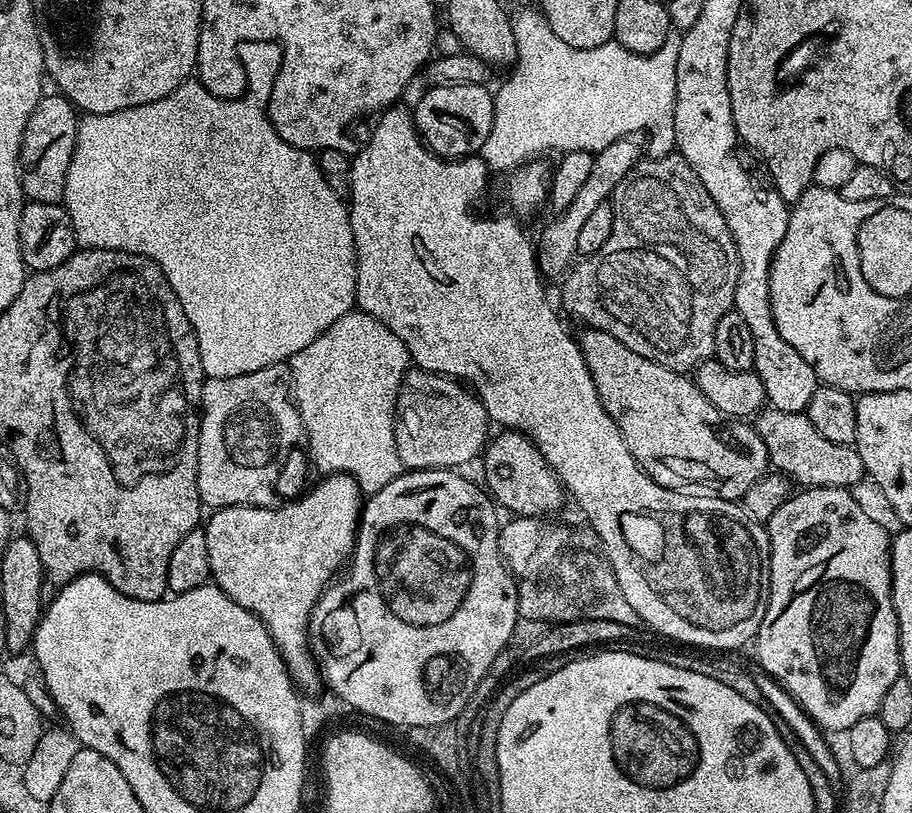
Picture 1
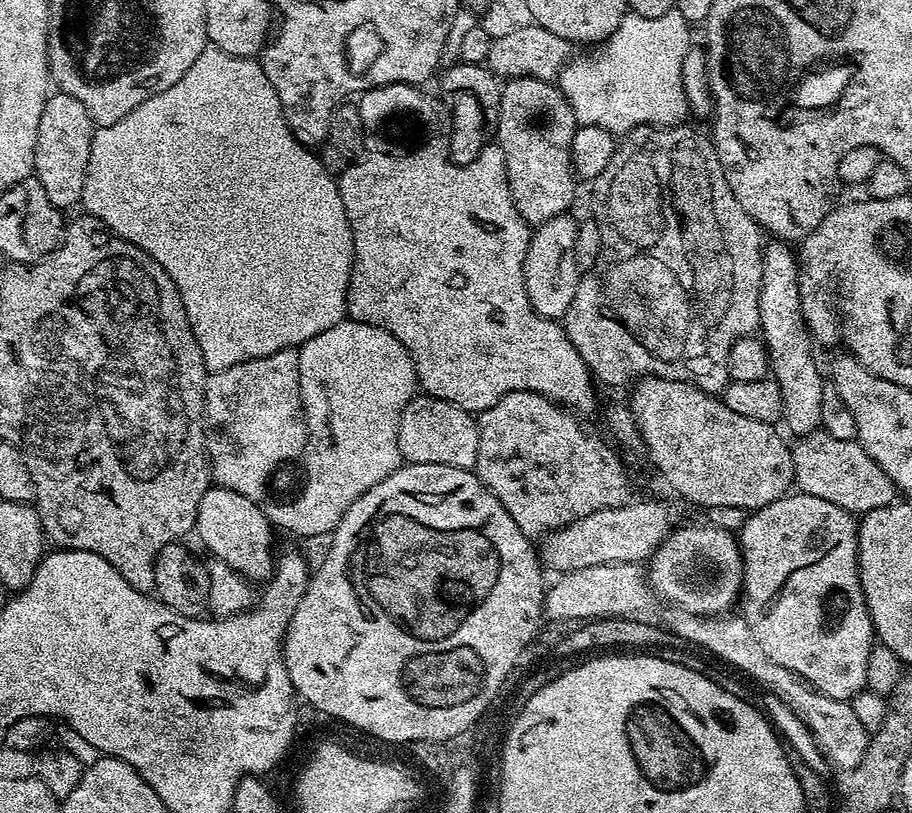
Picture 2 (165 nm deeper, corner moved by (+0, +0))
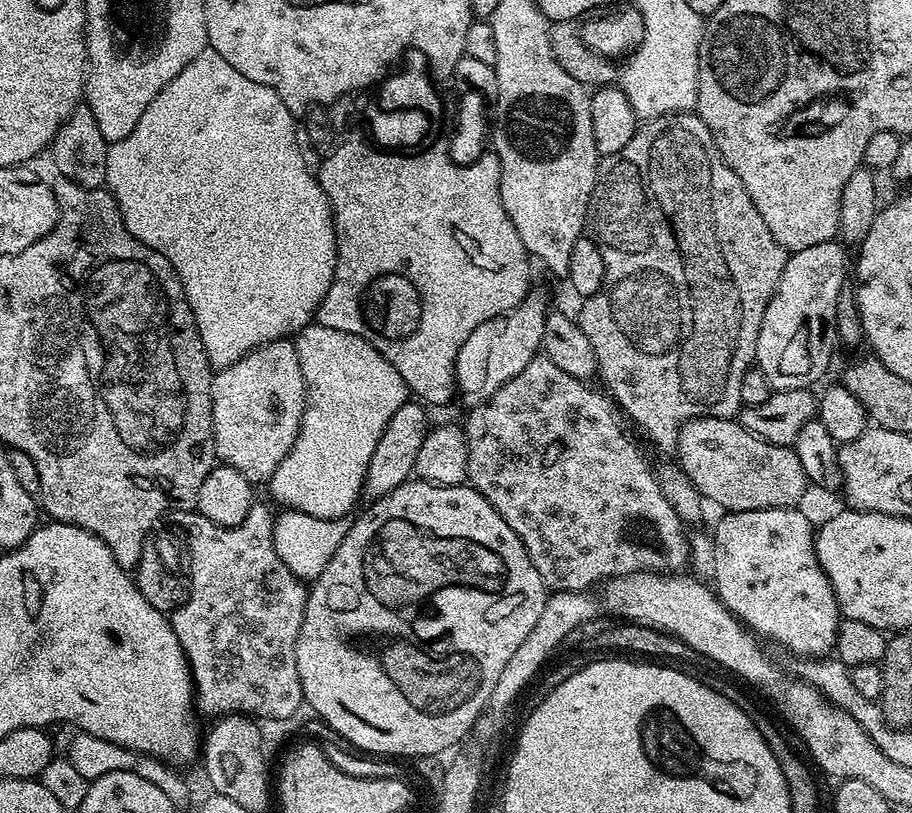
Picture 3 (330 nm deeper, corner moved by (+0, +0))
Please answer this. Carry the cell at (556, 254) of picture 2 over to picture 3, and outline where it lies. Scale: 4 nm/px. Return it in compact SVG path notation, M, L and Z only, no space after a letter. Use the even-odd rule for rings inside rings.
M529 290L522 298L522 302L514 305L509 312L504 313L503 316L482 320L477 328L473 328L470 338L462 342L462 350L458 350L456 359L456 391L458 400L465 404L465 409L471 410L477 408L479 404L486 403L498 389L506 386L506 382L510 382L510 378L522 374L522 370L530 366L530 362L541 351L542 326L546 326L549 311L547 294Z

